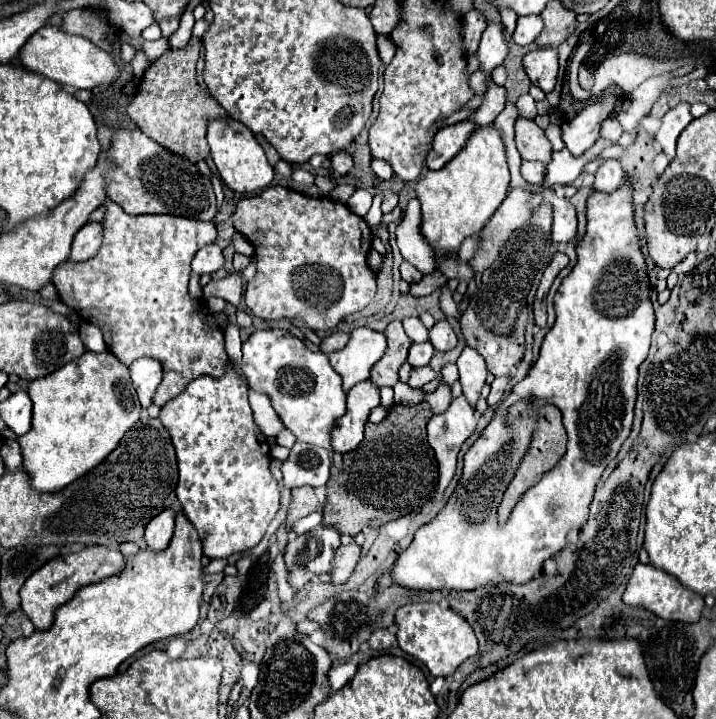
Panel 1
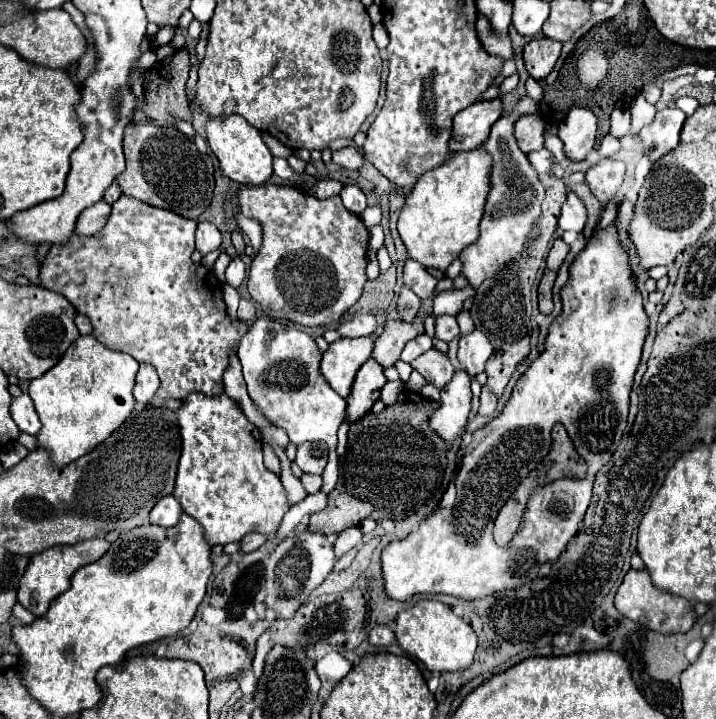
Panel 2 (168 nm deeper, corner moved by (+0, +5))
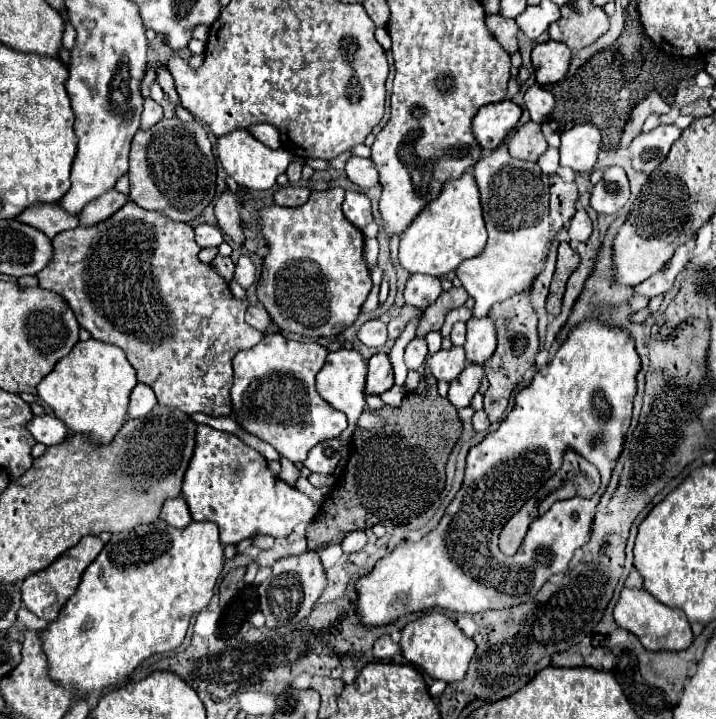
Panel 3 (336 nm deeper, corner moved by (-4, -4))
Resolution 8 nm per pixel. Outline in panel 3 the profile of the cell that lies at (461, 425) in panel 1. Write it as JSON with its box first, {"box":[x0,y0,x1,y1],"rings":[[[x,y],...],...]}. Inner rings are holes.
{"box":[447,364,483,410],"rings":[[[469,364],[469,366],[449,384],[449,394],[447,394],[449,402],[451,402],[457,410],[471,406],[473,394],[479,390],[481,378],[483,378],[483,368],[477,366],[477,364]]]}

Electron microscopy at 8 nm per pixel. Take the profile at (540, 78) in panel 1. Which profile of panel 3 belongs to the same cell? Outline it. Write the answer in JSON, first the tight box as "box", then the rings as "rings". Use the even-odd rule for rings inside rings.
{"box":[531,40,571,84],"rings":[[[549,40],[533,48],[531,62],[535,68],[537,84],[553,84],[565,76],[571,62],[571,50],[561,42]]]}

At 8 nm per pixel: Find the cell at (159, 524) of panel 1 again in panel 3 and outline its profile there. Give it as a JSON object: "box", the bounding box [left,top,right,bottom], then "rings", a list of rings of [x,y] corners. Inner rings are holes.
{"box":[159,498,191,528],"rings":[[[183,498],[165,500],[159,518],[173,528],[185,528],[191,522],[191,514],[189,514],[189,508],[187,508]]]}

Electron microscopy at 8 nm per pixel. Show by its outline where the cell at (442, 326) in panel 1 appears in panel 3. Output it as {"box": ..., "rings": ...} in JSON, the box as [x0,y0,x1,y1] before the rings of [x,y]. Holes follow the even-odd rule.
{"box":[449,322,465,346],"rings":[[[465,322],[453,324],[453,330],[451,330],[449,338],[451,338],[453,346],[463,346],[463,342],[465,342]]]}

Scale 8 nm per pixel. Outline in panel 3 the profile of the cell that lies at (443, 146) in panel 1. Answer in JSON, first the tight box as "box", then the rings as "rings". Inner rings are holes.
{"box":[471,100,521,152],"rings":[[[509,100],[483,106],[475,114],[475,120],[471,122],[473,136],[485,152],[491,152],[503,142],[503,138],[519,122],[519,118],[521,108]]]}

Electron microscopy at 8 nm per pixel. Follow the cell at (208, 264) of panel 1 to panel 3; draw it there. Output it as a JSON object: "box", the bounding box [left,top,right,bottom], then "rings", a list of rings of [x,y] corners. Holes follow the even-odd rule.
{"box":[195,224,223,248],"rings":[[[199,224],[195,228],[195,240],[201,248],[217,248],[223,242],[223,234],[217,226],[211,224]]]}

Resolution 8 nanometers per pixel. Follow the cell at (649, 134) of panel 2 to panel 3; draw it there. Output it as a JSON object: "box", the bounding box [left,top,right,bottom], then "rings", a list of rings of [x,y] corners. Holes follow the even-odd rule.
{"box":[631,124,681,174],"rings":[[[661,124],[647,134],[641,134],[631,142],[633,166],[651,174],[669,154],[671,146],[679,140],[681,128],[675,124]]]}

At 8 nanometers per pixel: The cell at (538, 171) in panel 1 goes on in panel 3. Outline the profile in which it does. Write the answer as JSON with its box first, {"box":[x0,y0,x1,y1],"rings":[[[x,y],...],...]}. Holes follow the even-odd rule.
{"box":[537,148,559,174],"rings":[[[547,148],[547,152],[541,156],[541,160],[537,164],[545,174],[555,174],[555,170],[559,166],[559,150],[557,148]]]}

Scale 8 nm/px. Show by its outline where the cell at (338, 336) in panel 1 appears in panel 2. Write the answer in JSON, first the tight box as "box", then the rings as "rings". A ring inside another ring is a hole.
{"box":[337,315,377,337],"rings":[[[357,315],[355,319],[343,323],[337,331],[343,335],[343,337],[365,337],[365,335],[373,335],[377,327],[377,321],[375,321],[375,315]]]}

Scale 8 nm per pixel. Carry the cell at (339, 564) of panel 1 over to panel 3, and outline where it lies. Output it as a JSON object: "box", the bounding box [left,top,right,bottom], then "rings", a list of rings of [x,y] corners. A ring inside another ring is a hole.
{"box":[341,530,367,554],"rings":[[[357,530],[357,532],[351,532],[345,536],[345,540],[341,542],[341,548],[343,552],[347,554],[353,554],[353,552],[359,552],[367,542],[367,534],[363,530]]]}

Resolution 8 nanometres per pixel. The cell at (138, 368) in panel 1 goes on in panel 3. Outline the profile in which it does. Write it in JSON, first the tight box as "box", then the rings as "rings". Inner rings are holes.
{"box":[129,384,157,418],"rings":[[[137,384],[131,392],[131,406],[129,406],[129,416],[131,418],[139,418],[145,416],[153,410],[153,406],[157,404],[155,392],[151,390],[151,386],[147,384]]]}

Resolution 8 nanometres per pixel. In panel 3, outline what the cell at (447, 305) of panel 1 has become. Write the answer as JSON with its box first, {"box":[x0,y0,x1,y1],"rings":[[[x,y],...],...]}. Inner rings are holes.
{"box":[399,172,487,276],"rings":[[[465,172],[459,180],[449,180],[443,184],[443,192],[419,212],[415,218],[415,224],[407,228],[401,236],[399,246],[399,262],[401,266],[415,274],[431,274],[431,276],[445,276],[457,266],[483,252],[487,242],[487,230],[481,214],[481,202],[479,202],[479,188],[475,184],[475,178],[471,172]]]}

